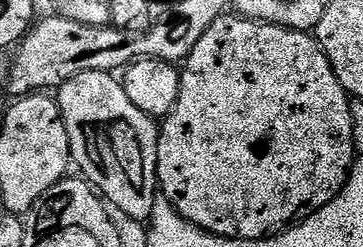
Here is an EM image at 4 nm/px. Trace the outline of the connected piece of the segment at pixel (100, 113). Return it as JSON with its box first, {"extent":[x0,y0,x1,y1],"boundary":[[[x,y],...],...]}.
{"extent":[55,72,159,221],"boundary":[[[88,72],[71,78],[56,89],[55,99],[61,107],[61,117],[67,126],[69,150],[74,165],[81,167],[80,175],[88,180],[114,209],[126,212],[133,220],[148,221],[159,198],[157,182],[157,138],[159,124],[154,117],[143,114],[131,98],[127,98],[124,83],[107,72]]]}

